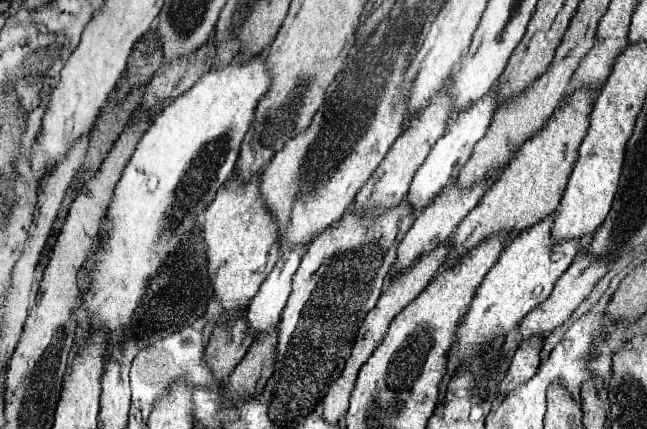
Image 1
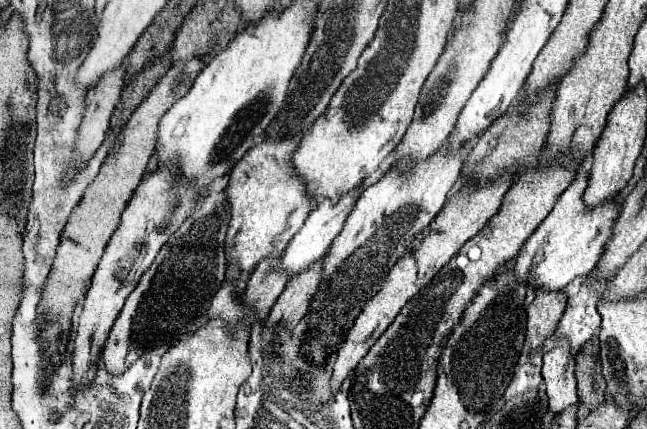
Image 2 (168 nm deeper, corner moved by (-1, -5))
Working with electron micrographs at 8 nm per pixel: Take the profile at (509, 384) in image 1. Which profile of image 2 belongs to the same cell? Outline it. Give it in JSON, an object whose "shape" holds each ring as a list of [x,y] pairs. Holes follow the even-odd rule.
{"shape":[[[558,292],[558,294],[536,294],[536,298],[530,302],[530,306],[526,308],[526,344],[528,344],[528,352],[530,354],[538,352],[544,346],[544,340],[554,334],[564,308],[566,308],[566,294],[564,292]]]}

